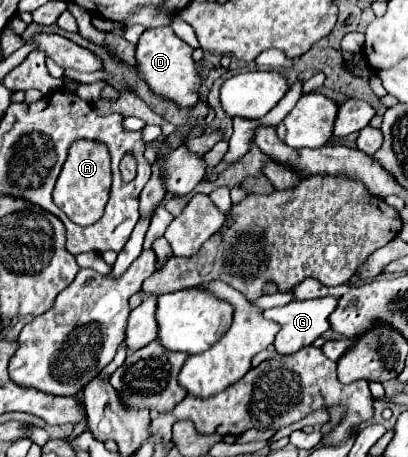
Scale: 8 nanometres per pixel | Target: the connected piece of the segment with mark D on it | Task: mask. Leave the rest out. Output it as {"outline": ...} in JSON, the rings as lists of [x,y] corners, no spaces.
{"outline":[[[171,26],[149,28],[143,32],[137,44],[137,74],[159,98],[171,100],[181,108],[193,108],[200,98],[201,74],[191,58],[193,48],[175,36]]]}

